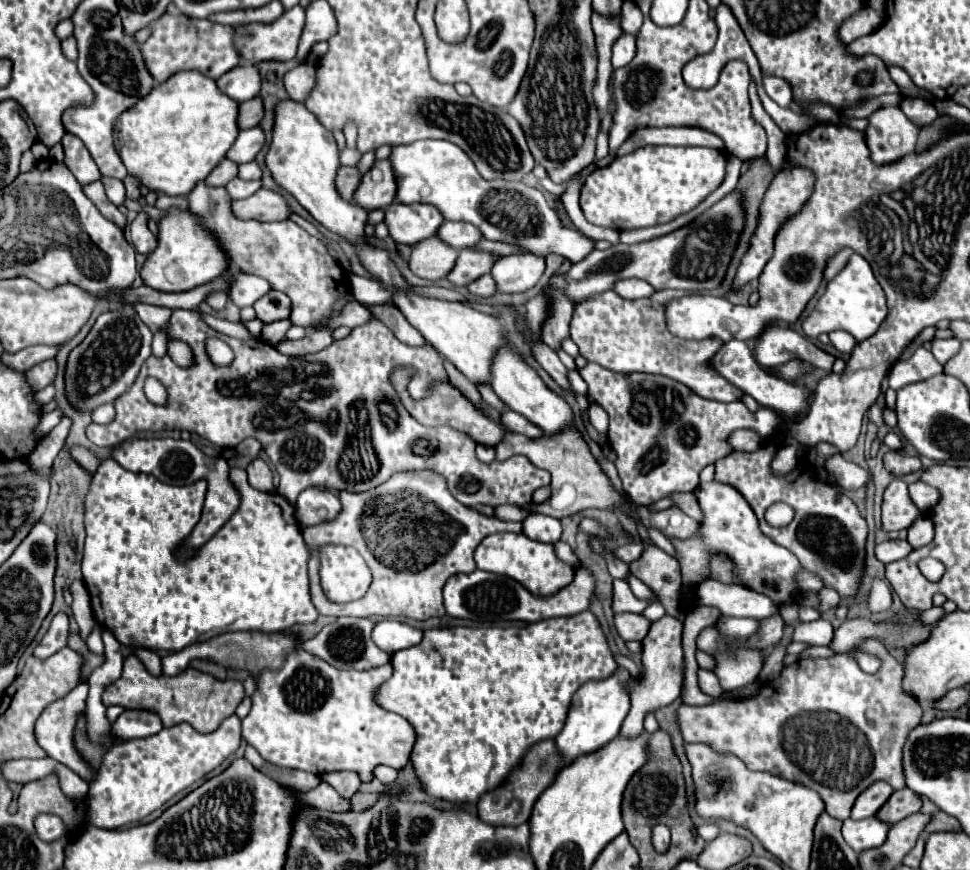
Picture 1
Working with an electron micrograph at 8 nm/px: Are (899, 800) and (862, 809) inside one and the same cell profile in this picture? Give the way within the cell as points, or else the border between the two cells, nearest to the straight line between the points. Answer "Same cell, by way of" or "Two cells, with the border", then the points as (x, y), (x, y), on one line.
Two cells, with the border (875, 816), (880, 807), (886, 803), (895, 790)

